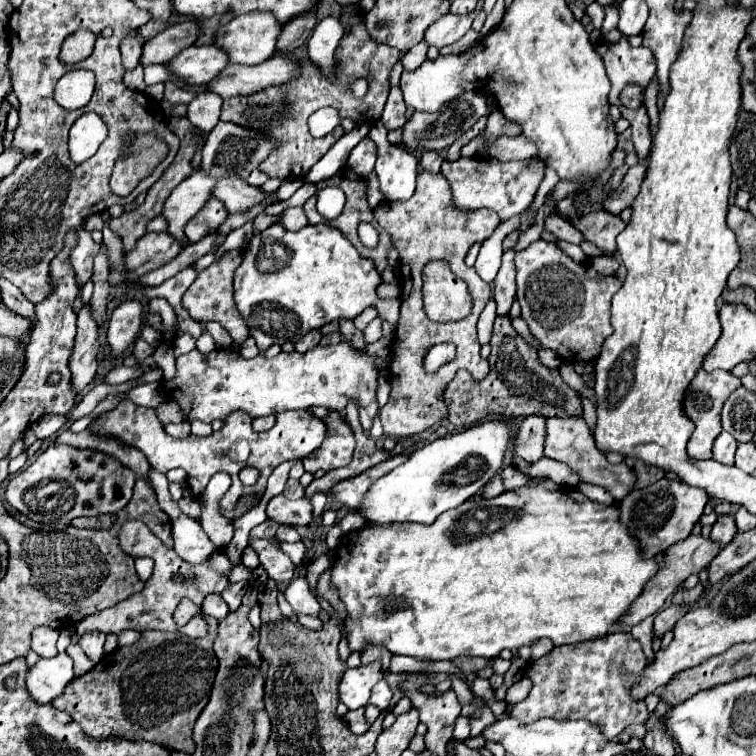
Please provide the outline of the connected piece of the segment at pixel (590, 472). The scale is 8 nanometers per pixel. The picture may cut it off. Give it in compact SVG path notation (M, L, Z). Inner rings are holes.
M550 418L546 420L546 446L544 456L564 462L574 474L580 476L582 482L604 486L616 502L620 502L626 494L632 492L636 484L636 474L630 470L624 462L622 464L610 464L606 456L594 446L594 436L588 430L584 418Z

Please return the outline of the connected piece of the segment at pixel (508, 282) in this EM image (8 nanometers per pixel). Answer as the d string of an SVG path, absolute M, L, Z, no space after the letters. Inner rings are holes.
M506 250L502 256L502 266L500 272L494 280L494 298L496 298L496 314L498 316L508 316L510 306L514 302L516 294L516 270L514 270L514 250Z

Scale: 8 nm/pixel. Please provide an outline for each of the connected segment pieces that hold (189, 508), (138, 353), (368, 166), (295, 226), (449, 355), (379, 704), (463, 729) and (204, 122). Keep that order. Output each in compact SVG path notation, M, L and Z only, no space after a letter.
M183 497L178 501L178 506L186 515L189 517L197 517L194 519L199 520L201 514L201 505L198 499L193 498L192 500Z
M138 338L138 342L134 342L132 356L138 360L138 364L142 364L142 360L144 360L144 358L148 358L148 356L152 356L152 354L154 354L154 348L152 348L152 344L144 342L142 338Z
M364 138L348 158L348 168L352 168L358 176L368 178L376 164L376 144L370 138Z
M288 208L282 214L282 226L286 230L300 230L300 228L308 226L308 218L302 208Z
M436 344L428 354L426 354L426 360L424 360L424 366L426 366L426 372L436 372L440 366L444 366L446 362L450 362L456 354L456 348L454 344Z
M380 680L380 682L378 682L374 688L372 688L370 702L372 702L376 708L384 710L384 708L388 708L390 698L392 698L392 690L390 690L390 686L386 684L386 680Z
M460 716L460 718L456 720L454 738L456 738L456 740L460 740L460 742L464 742L464 740L468 740L468 738L470 738L470 724L468 724L468 718Z
M202 92L188 106L188 120L204 134L208 134L220 120L220 106L222 106L220 96L212 92Z

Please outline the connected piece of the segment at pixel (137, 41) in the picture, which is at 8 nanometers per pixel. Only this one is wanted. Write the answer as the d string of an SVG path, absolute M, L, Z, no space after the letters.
M138 30L128 32L122 42L120 42L120 52L122 52L122 64L126 66L126 70L132 70L142 56L142 36L138 34Z

